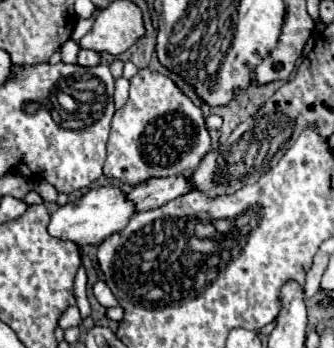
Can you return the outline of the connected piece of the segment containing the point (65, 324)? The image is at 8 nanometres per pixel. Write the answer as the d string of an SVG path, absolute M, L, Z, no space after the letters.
M75 306L67 308L67 310L63 312L61 320L59 320L59 326L61 326L63 330L67 330L67 328L73 328L73 326L79 326L79 324L81 324L81 316L79 316L79 310L77 310Z

